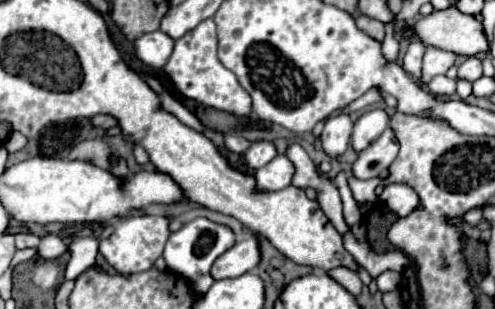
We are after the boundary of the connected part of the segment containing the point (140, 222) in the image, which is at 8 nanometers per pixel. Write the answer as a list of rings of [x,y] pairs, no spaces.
[[[143,215],[143,217],[127,217],[115,225],[113,233],[107,239],[101,239],[99,251],[105,257],[105,261],[121,275],[141,273],[153,267],[153,263],[161,257],[165,241],[169,237],[169,223],[167,217],[159,215]]]

